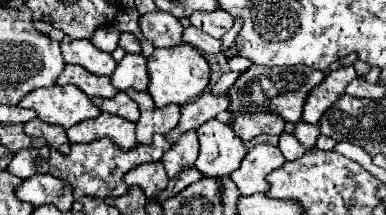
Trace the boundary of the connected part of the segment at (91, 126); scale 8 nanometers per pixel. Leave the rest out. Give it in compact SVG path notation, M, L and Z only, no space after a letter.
M100 113L94 119L82 121L66 131L70 143L90 143L100 137L114 139L122 149L132 149L136 145L136 123L124 121L118 115Z

